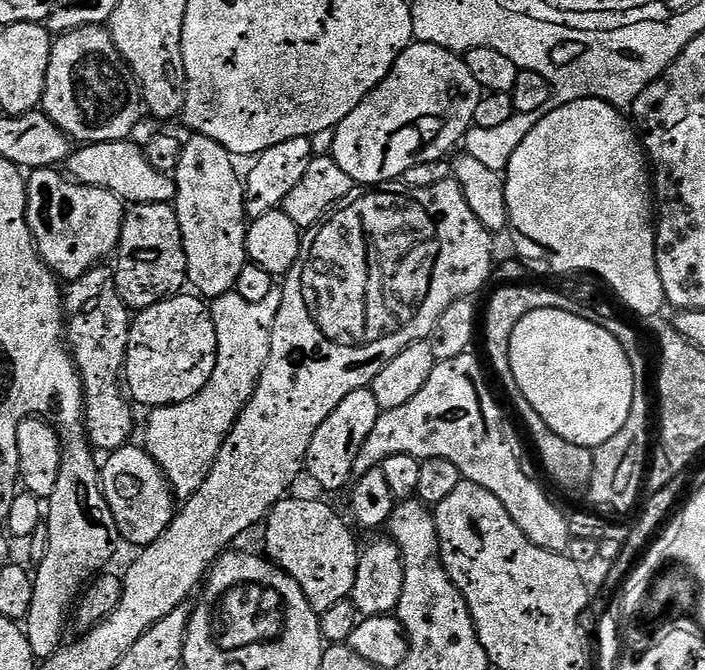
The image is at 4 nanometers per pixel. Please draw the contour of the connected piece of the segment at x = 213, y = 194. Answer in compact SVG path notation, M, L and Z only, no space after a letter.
M199 134L189 135L184 140L184 149L182 150L182 158L178 162L176 171L174 173L174 179L176 181L176 198L174 201L174 207L176 210L176 217L180 223L180 229L182 230L182 242L184 243L184 249L186 250L186 266L188 267L188 284L191 285L201 297L215 298L217 296L225 296L228 292L235 289L238 282L238 274L242 274L242 270L249 264L248 259L248 247L246 246L246 238L248 237L248 224L246 223L246 213L244 210L244 180L236 173L237 161L234 159L232 153L227 152L224 147L218 142L214 142L210 138Z

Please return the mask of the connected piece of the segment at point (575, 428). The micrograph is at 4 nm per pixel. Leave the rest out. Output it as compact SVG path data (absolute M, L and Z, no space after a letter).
M540 308L526 314L518 322L518 326L515 326L513 337L510 338L510 366L513 368L514 378L526 398L526 402L530 402L530 406L534 406L534 410L538 410L538 414L542 414L542 422L546 422L546 426L550 426L550 430L554 430L554 434L566 438L566 442L574 442L579 448L593 450L600 448L606 442L610 442L610 438L614 438L614 434L618 434L618 430L622 430L622 426L626 426L626 418L630 418L630 406L634 402L634 370L630 370L630 358L624 347L618 342L618 338L614 338L614 334L610 334L594 321L587 321L586 318L568 313L564 309Z

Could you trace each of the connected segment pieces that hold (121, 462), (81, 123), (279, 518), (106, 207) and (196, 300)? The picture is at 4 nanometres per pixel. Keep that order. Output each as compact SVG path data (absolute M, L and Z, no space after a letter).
M125 446L109 451L108 461L100 468L100 486L104 490L104 500L114 514L114 522L120 531L120 539L126 545L136 544L137 549L147 546L170 526L176 517L178 500L172 497L169 477L161 470L160 463L143 447Z
M95 24L94 26L86 26L78 30L70 30L55 37L52 45L52 53L50 54L50 66L46 70L46 90L44 91L44 99L42 101L42 111L44 115L51 118L63 132L73 141L83 142L84 144L101 144L102 142L114 142L115 140L129 139L136 128L136 123L140 120L140 108L142 112L142 93L140 84L136 81L136 75L130 70L130 66L122 58L122 54L118 50L118 46L114 46L114 38L107 27Z
M292 499L278 501L268 513L263 525L263 551L267 559L302 586L306 602L319 614L351 597L362 548L356 545L353 525L347 519L344 521L326 501Z
M34 168L27 177L28 186L28 225L36 239L36 249L46 262L46 266L56 273L61 281L71 282L82 278L84 273L103 265L104 260L119 249L120 235L124 225L125 201L110 190L102 190L94 186L78 184L67 175L61 174L56 168Z
M177 294L149 308L139 309L128 331L122 380L127 395L144 410L165 408L194 398L214 374L218 334L214 330L212 310L199 295L188 295Z

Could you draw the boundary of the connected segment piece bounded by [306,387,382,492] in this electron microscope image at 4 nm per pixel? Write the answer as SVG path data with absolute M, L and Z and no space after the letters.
M371 387L354 390L354 394L346 394L342 402L318 426L318 434L314 434L314 442L310 442L308 451L307 475L312 475L328 492L336 492L339 488L347 489L353 479L354 462L358 458L358 450L370 438L370 430L374 430L374 422L378 422L382 409L378 406L378 398L374 398Z

